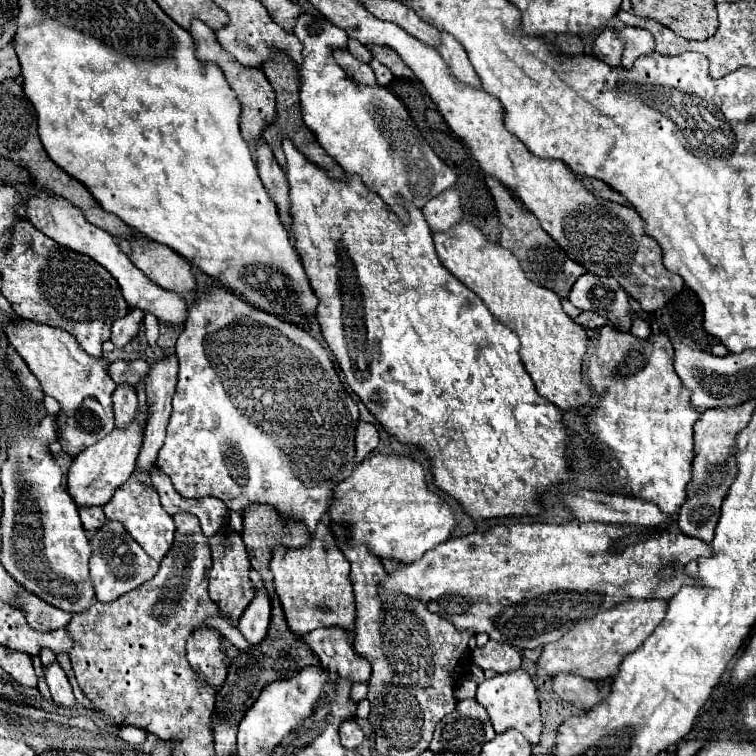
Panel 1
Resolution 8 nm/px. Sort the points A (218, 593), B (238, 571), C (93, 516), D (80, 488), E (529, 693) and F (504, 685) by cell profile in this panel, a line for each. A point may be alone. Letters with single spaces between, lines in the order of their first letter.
A B
C
D
E F

